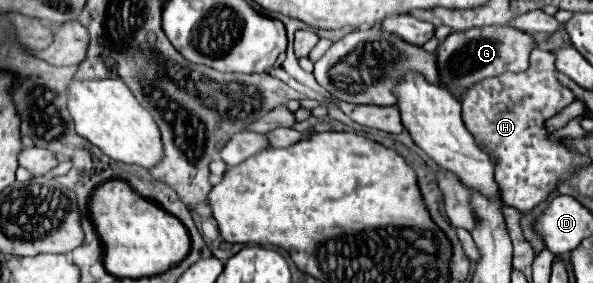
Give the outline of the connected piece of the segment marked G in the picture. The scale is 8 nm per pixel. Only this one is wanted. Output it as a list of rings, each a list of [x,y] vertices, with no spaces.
[[[482,26],[464,32],[452,32],[438,48],[438,68],[442,82],[458,94],[458,90],[476,84],[478,80],[498,76],[502,72],[524,72],[530,52],[538,48],[532,34],[512,26]]]

